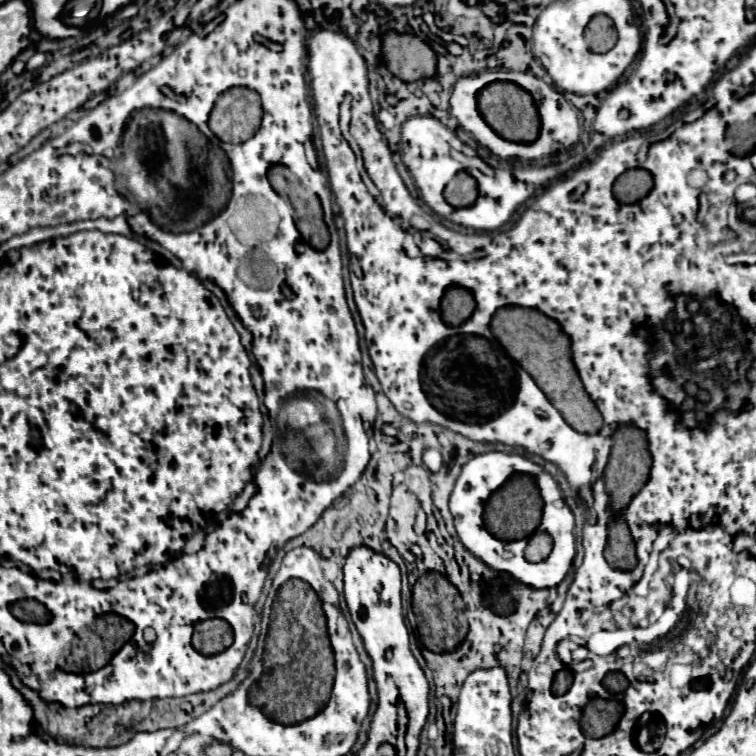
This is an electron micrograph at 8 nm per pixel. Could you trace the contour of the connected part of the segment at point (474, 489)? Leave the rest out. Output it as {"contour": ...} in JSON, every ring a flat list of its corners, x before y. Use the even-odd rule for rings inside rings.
{"contour":[[492,450,492,452,484,452,484,454,478,454,478,456,470,458,462,466,462,472,460,472,460,476,456,480,456,486,452,490,450,512,454,516,454,526,456,526,458,538,462,540,462,544,476,558,480,558,482,562,486,562,492,570,504,570,504,572,508,572,510,576,514,576,516,580,520,580,526,586,532,586,532,588,554,588,554,586,558,586,562,582,562,578,566,576,566,572,570,570,572,560,576,556,574,514,566,506,566,502,562,498,560,484,544,468,540,468,538,464,534,464,532,460,528,460,528,458,524,458,524,456,516,454,516,452,498,452,498,450],[514,472,524,472,524,474,530,474,530,476,536,478,536,484,538,484,538,488,542,492,542,498,544,498,544,514,542,514,540,530,548,532,554,538,554,550,552,550,552,538,548,538,548,534,534,532,530,536,530,540,528,540,526,558,524,558,524,542,526,540,500,542,500,540,492,538,492,534,488,534,488,530,484,530,482,514,484,514,484,504,486,504,488,496,494,490,498,490],[532,562,536,562,536,564,532,564]]}

